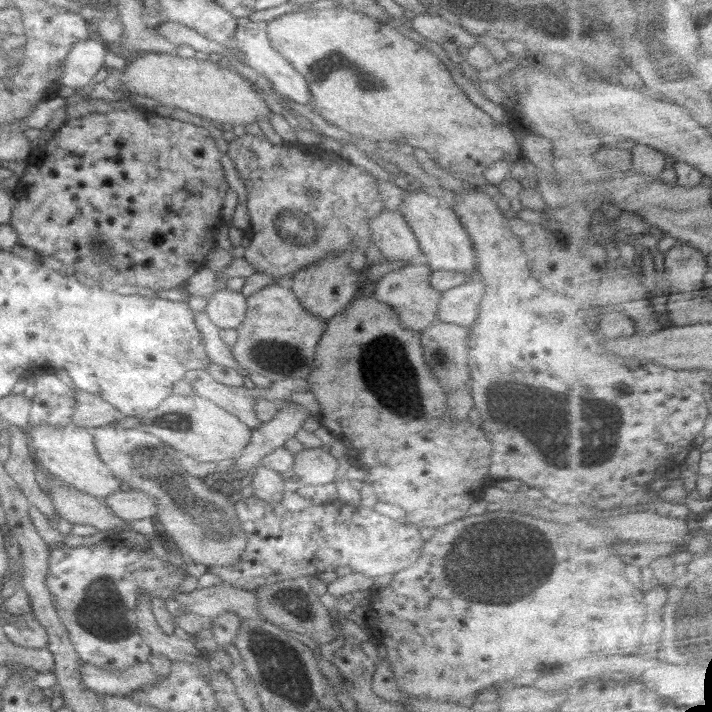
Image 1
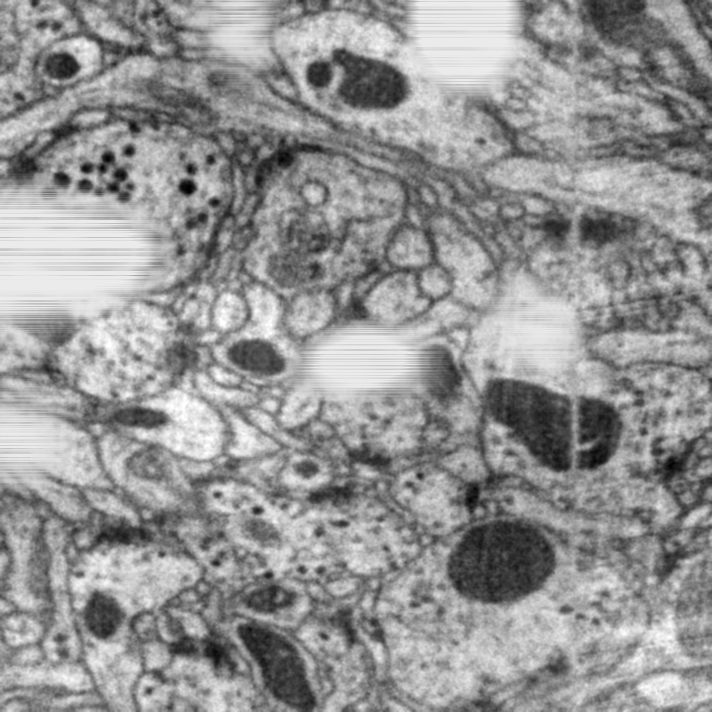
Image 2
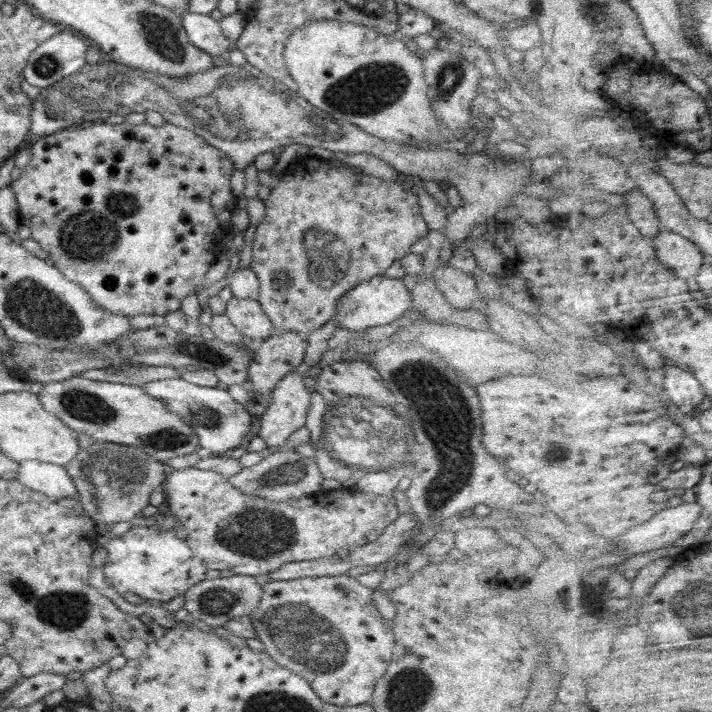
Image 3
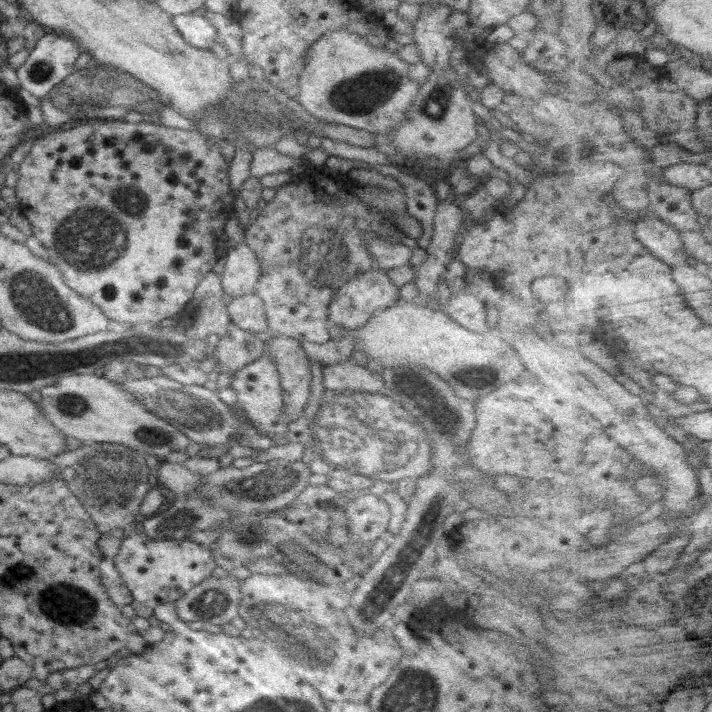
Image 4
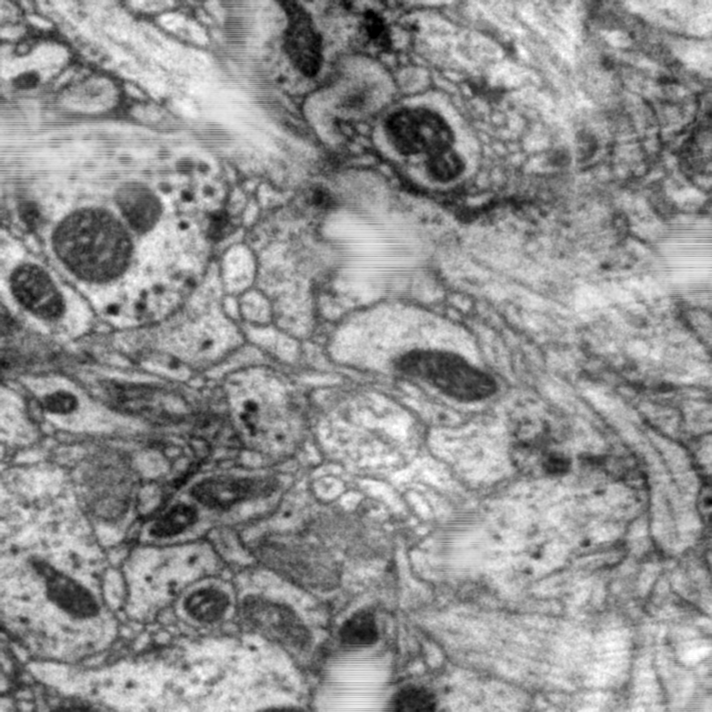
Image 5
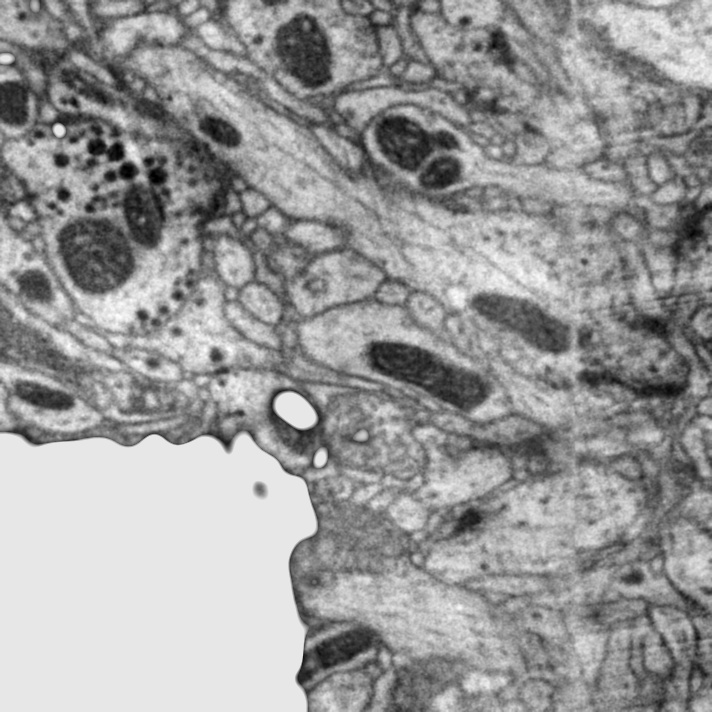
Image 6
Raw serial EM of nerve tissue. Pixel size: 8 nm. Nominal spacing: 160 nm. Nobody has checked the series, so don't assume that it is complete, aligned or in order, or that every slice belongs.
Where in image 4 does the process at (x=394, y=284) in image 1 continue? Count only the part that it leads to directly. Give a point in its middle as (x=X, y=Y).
(x=369, y=292)

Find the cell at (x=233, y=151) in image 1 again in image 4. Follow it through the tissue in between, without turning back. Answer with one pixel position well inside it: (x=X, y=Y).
(x=310, y=240)

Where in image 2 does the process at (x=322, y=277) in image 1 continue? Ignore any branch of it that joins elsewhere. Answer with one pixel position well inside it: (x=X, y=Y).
(x=311, y=312)

